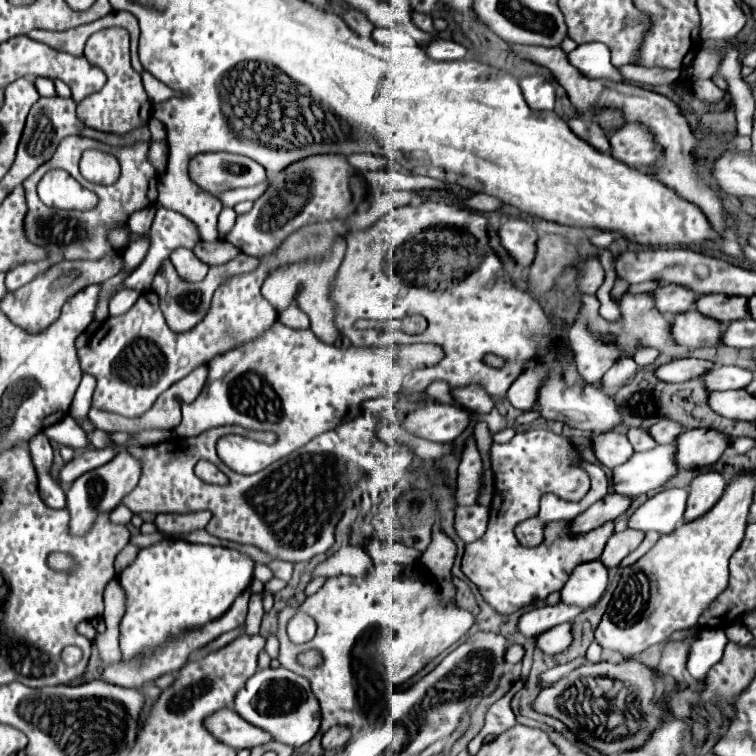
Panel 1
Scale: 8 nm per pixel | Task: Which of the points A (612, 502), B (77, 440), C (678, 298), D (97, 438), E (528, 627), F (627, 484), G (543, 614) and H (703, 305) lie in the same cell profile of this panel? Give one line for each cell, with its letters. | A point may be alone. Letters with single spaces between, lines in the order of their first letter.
A
B
C
D
E G
F
H

